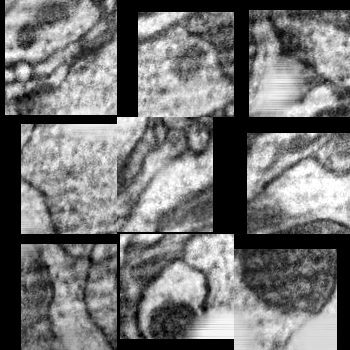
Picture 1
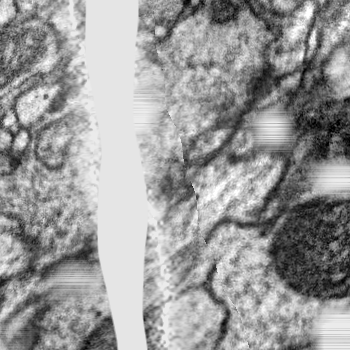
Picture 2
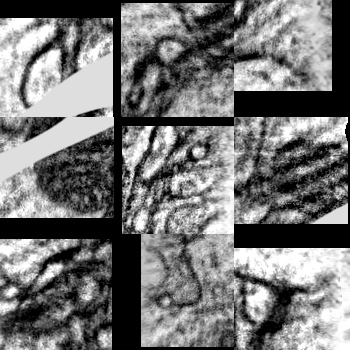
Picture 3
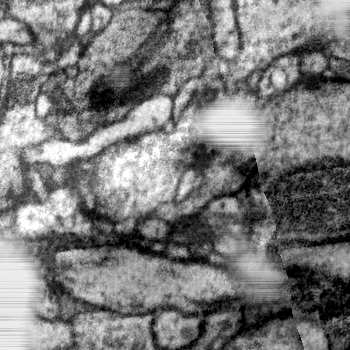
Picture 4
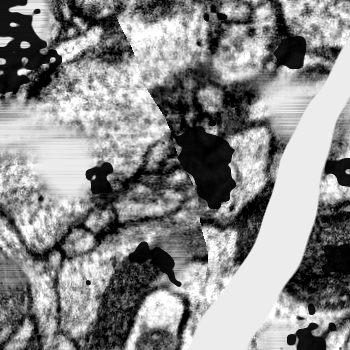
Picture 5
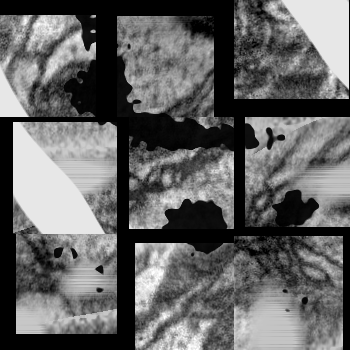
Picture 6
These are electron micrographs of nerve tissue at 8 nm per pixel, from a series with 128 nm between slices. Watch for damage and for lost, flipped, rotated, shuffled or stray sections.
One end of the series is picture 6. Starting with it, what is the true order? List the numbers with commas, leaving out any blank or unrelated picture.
6, 1, 5, 2, 3, 4

